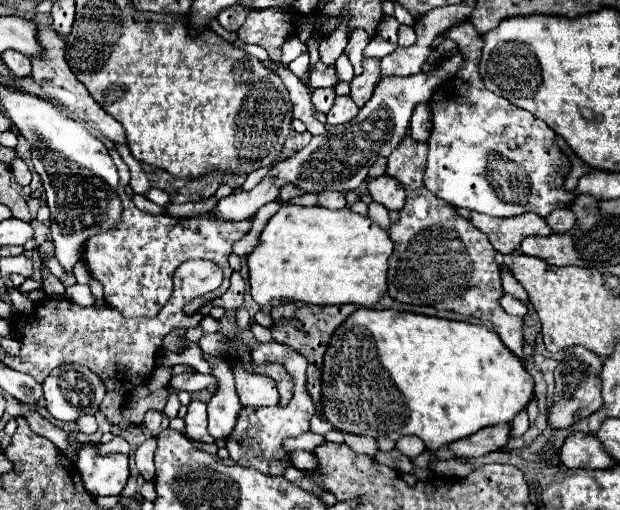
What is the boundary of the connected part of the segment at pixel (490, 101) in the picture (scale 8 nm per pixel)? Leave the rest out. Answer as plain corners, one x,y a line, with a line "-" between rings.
471,22
449,28
445,36
457,42
465,54
465,64
461,74
443,84
429,100
433,128
423,176
427,190
455,208
499,218
525,212
547,216
555,208
569,206
573,194
563,188
563,174
571,170
571,164
555,144
555,132
531,112
513,106
507,98
483,86
477,70
483,42

